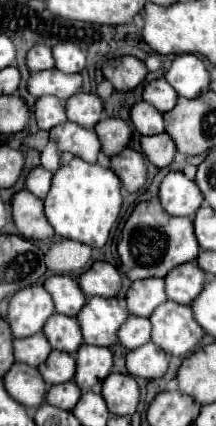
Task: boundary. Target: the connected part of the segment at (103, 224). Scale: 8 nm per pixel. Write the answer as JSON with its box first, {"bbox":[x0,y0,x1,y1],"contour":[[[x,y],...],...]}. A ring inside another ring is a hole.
{"bbox":[43,158,121,248],"contour":[[[73,158],[53,174],[51,190],[43,202],[47,222],[53,226],[57,236],[89,244],[91,248],[101,248],[121,210],[121,182],[107,166],[87,164],[81,158]]]}

